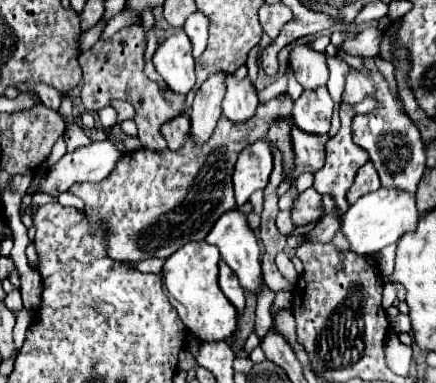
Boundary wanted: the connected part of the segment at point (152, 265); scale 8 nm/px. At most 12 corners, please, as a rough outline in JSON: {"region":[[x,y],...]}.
{"region":[[149,258],[136,264],[140,272],[159,274],[164,259]]}

